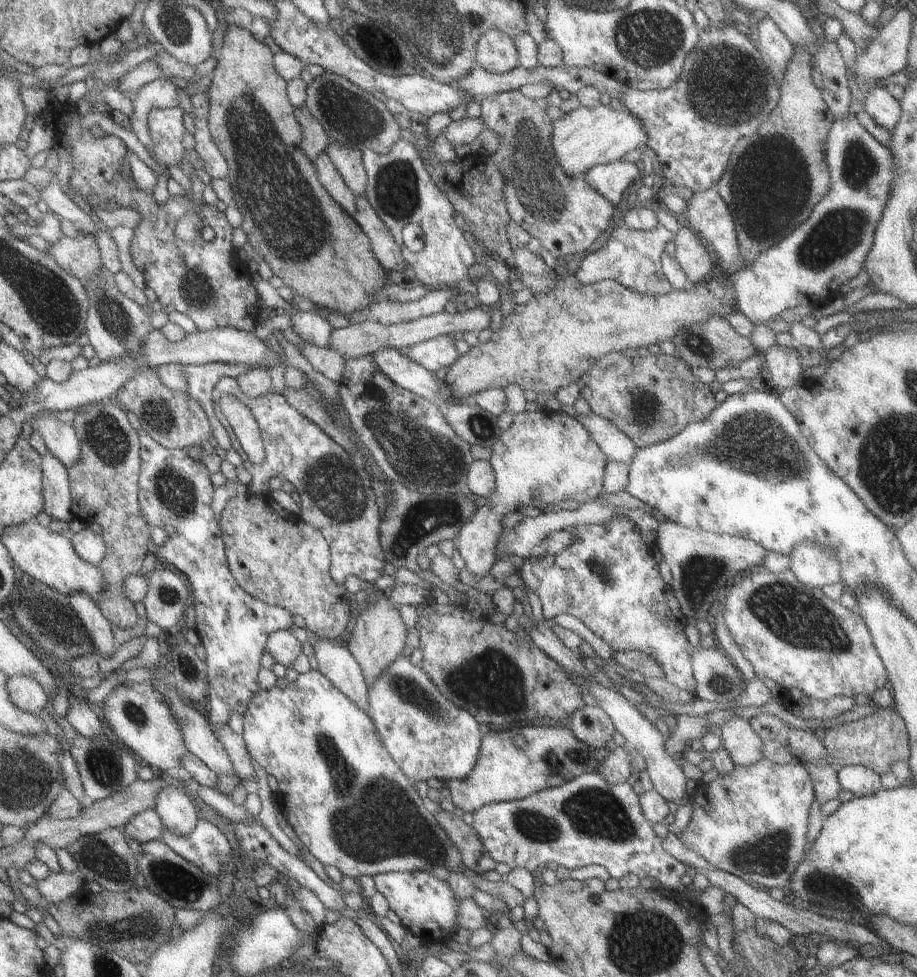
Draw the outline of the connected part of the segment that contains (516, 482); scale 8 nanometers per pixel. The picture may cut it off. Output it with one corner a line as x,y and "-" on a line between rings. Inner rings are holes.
548,408
512,414
512,422
501,431
490,446
489,464
494,474
494,488
486,504
471,510
467,522
452,539
463,568
471,576
483,576
496,561
495,544
503,527
501,519
523,506
548,506
570,500
581,504
600,494
602,472
608,461
601,449
591,440
587,428
561,410

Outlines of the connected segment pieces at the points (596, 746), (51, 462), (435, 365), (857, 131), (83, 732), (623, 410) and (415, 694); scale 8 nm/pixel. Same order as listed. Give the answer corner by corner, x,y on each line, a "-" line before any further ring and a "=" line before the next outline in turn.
583,705
569,716
569,730
577,737
593,748
593,750
603,750
605,743
615,734
611,720
598,706
=
51,453
39,455
41,494
43,495
43,512
51,520
69,523
75,517
72,512
72,500
69,494
67,470
=
438,334
405,348
405,358
436,374
448,369
459,358
451,340
446,334
=
850,112
843,118
832,118
829,132
825,136
824,159
830,181
825,196
811,208
809,216
801,224
797,224
783,240
761,252
755,262
729,276
737,309
749,322
770,322
783,310
795,306
819,308
841,296
841,284
847,283
856,274
862,274
863,262
871,246
875,226
889,196
889,182
893,178
891,154
883,144
871,138
863,126
859,126
857,118
=
68,693
69,706
65,714
65,720
69,726
83,738
91,740
95,736
101,736
101,722
91,710
91,706
83,698
=
620,352
603,354
575,384
590,412
615,424
636,449
671,438
686,424
703,420
716,406
709,386
695,380
681,359
665,353
633,358
=
399,654
379,674
379,678
368,687
367,715
379,734
383,748
387,750
391,760
399,766
401,774
411,785
419,780
426,781
428,778
437,778
437,780
443,781
463,780
471,772
471,768
477,760
477,752
479,752
479,744
483,735
477,729
479,724
477,720
471,714
467,714
465,710
451,704
445,696
441,696
437,692
437,688
433,686
433,682
429,680
429,676
425,676
425,672
419,665
411,664
407,656

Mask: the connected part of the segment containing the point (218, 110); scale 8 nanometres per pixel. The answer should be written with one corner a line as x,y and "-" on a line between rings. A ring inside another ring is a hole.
226,24
219,57
211,74
205,92
208,98
207,127
213,144
226,160
226,179
231,185
232,203
241,213
240,226
247,244
294,296
303,296
349,319
353,312
370,304
375,290
388,282
388,273
375,260
369,239
355,220
323,190
313,162
301,152
301,128
286,97
286,81
273,68
271,50
256,39
254,31

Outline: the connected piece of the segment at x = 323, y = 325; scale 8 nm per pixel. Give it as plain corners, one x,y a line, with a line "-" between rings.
297,309
293,313
287,310
286,313
291,320
291,330
297,334
301,340
321,348
327,346
332,327
323,317
311,310
300,311

